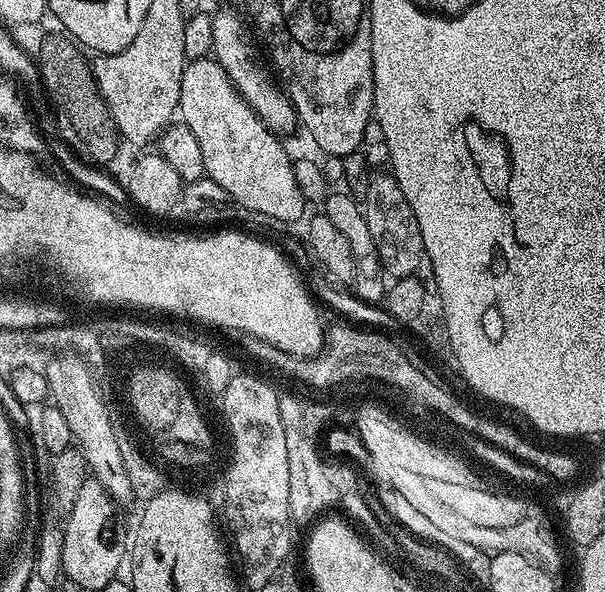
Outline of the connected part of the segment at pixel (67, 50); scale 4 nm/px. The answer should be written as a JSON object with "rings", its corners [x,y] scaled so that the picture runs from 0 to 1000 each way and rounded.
{"rings":[[[79,63],[68,76],[63,88],[66,139],[73,144],[78,166],[86,166],[93,179],[99,221],[119,247],[117,260],[144,277],[165,279],[170,269],[183,267],[193,252],[190,236],[200,230],[198,220],[175,171],[165,162],[147,101],[139,101],[140,88],[117,64],[104,64]]]}

